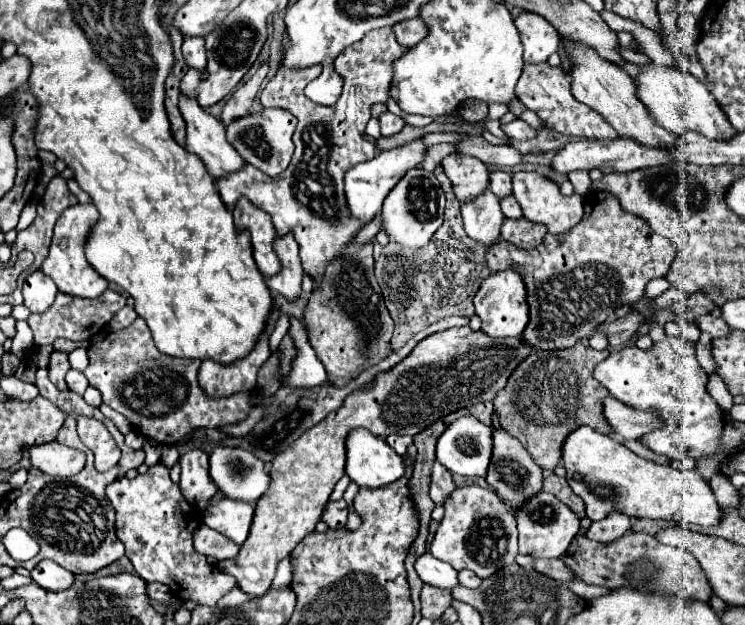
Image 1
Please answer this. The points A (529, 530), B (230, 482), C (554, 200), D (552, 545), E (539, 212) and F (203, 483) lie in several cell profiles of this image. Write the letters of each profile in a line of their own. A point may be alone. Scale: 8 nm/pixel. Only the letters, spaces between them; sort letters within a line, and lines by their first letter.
A D
B
C E
F

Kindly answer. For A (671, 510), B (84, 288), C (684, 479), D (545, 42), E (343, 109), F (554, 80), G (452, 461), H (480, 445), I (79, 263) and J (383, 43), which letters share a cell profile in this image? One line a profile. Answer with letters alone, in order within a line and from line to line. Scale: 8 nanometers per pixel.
A C
B I
D
E J
F
G H

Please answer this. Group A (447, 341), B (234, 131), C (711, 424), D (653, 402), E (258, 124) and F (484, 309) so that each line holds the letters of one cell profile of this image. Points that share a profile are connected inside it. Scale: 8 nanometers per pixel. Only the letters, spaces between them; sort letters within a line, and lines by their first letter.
A
B E
C D
F

